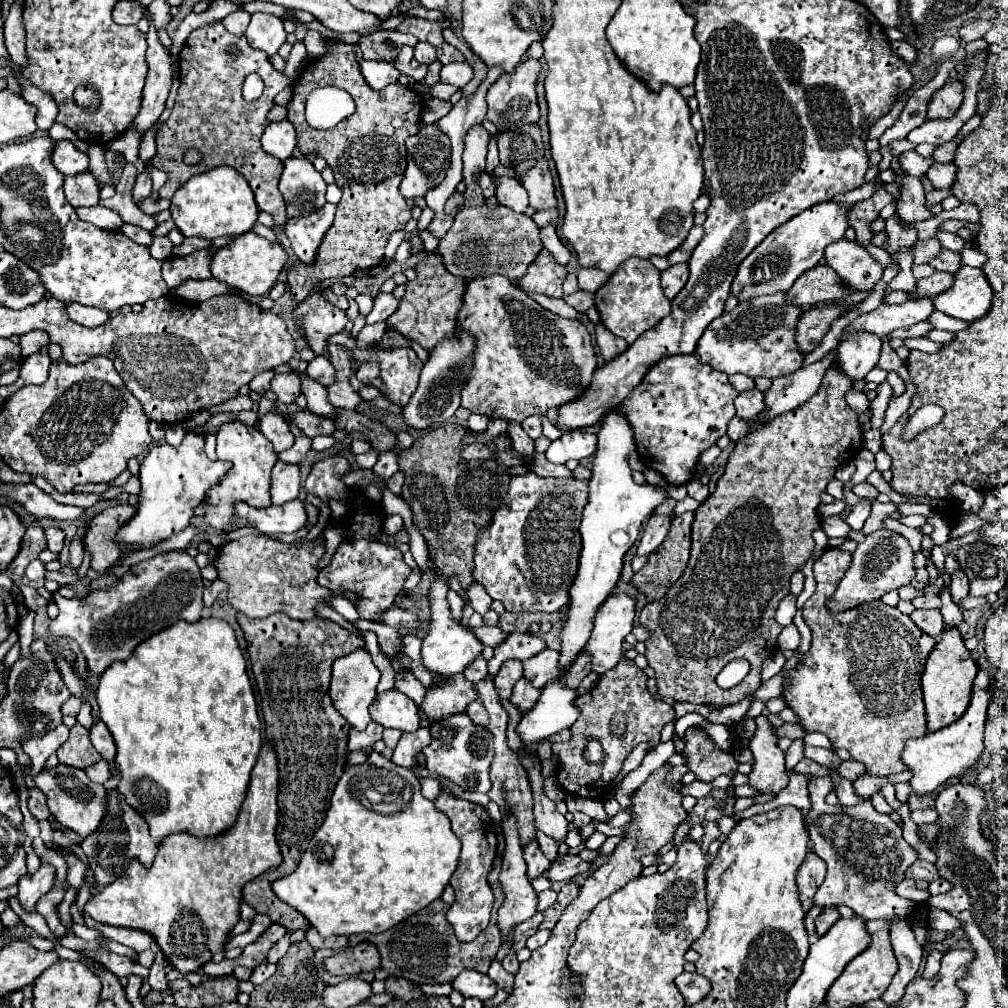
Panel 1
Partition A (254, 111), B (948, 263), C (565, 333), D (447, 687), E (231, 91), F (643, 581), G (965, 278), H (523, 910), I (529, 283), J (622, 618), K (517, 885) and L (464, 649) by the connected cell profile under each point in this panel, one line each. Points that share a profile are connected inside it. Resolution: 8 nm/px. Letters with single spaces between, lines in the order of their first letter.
A E
B
C
D
F
G
H K
I
J
L

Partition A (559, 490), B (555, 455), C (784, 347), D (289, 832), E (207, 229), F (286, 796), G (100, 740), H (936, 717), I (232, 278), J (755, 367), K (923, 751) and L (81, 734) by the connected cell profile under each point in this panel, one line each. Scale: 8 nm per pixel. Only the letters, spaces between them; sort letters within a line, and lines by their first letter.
A
B
C J
D F
E
G
H
I
K
L

